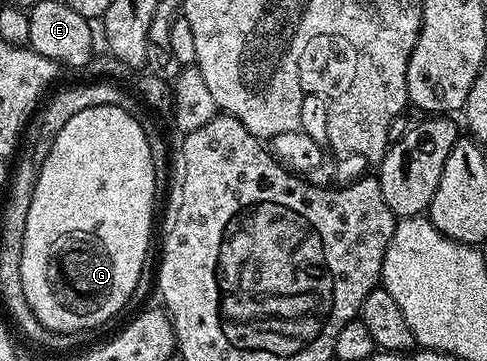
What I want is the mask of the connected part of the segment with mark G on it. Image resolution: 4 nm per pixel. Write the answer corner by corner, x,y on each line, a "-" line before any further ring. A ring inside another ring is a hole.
92,106
91,108
83,108
83,112
71,116
71,120
67,120
67,124
63,124
63,128
59,132
59,136
55,136
54,143
51,144
51,150
47,153
46,159
43,160
41,171
37,177
35,184
35,192
31,196
31,209
27,212
27,228
23,232
23,256
21,257
21,280
23,282
23,296
27,298
27,304
31,308
31,312
38,320
39,324
45,329
49,329
53,333
67,333
70,336
86,331
93,332
96,326
101,326
104,322
109,322
125,305
130,305
133,293
137,286
142,285
143,278
141,273
145,270
145,257
149,254
149,237
153,234
153,197
158,197
159,191
155,188
155,164
151,164
151,148
153,147
147,140
145,135
145,126
143,122
137,119
136,113
124,110
118,106

